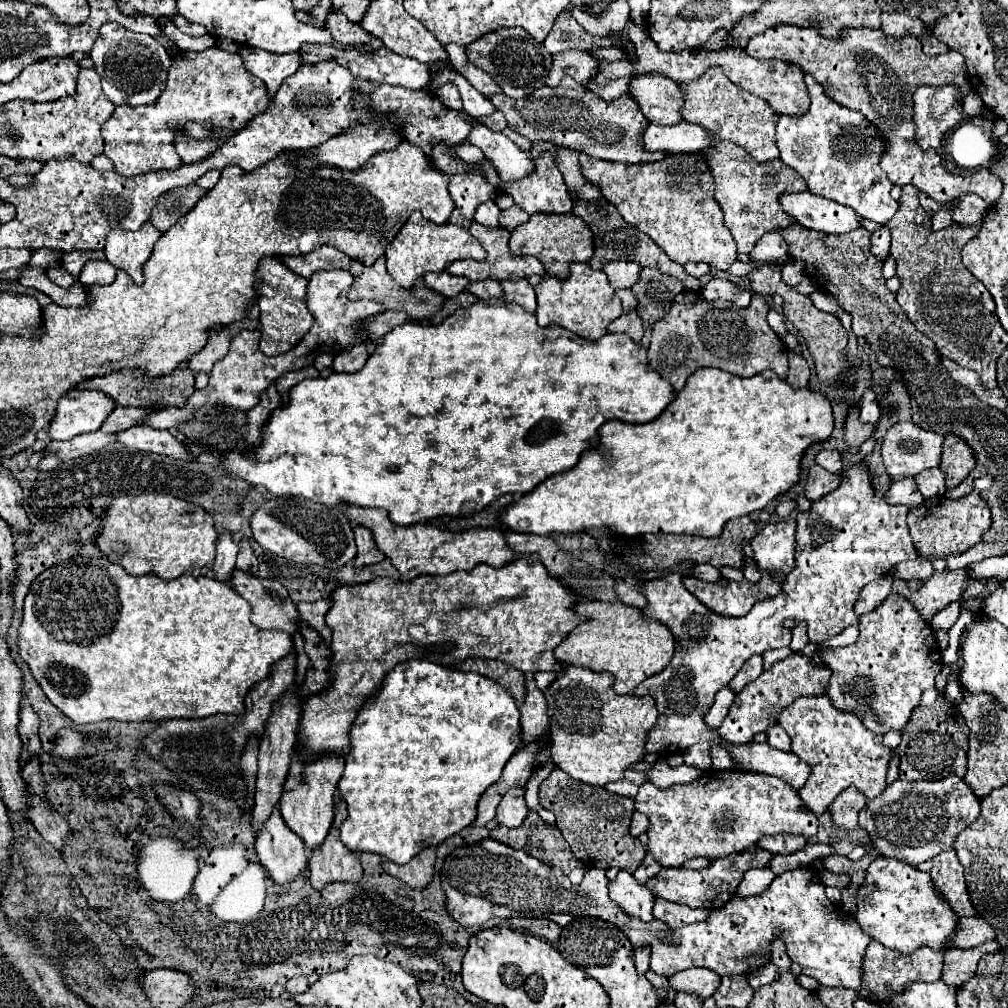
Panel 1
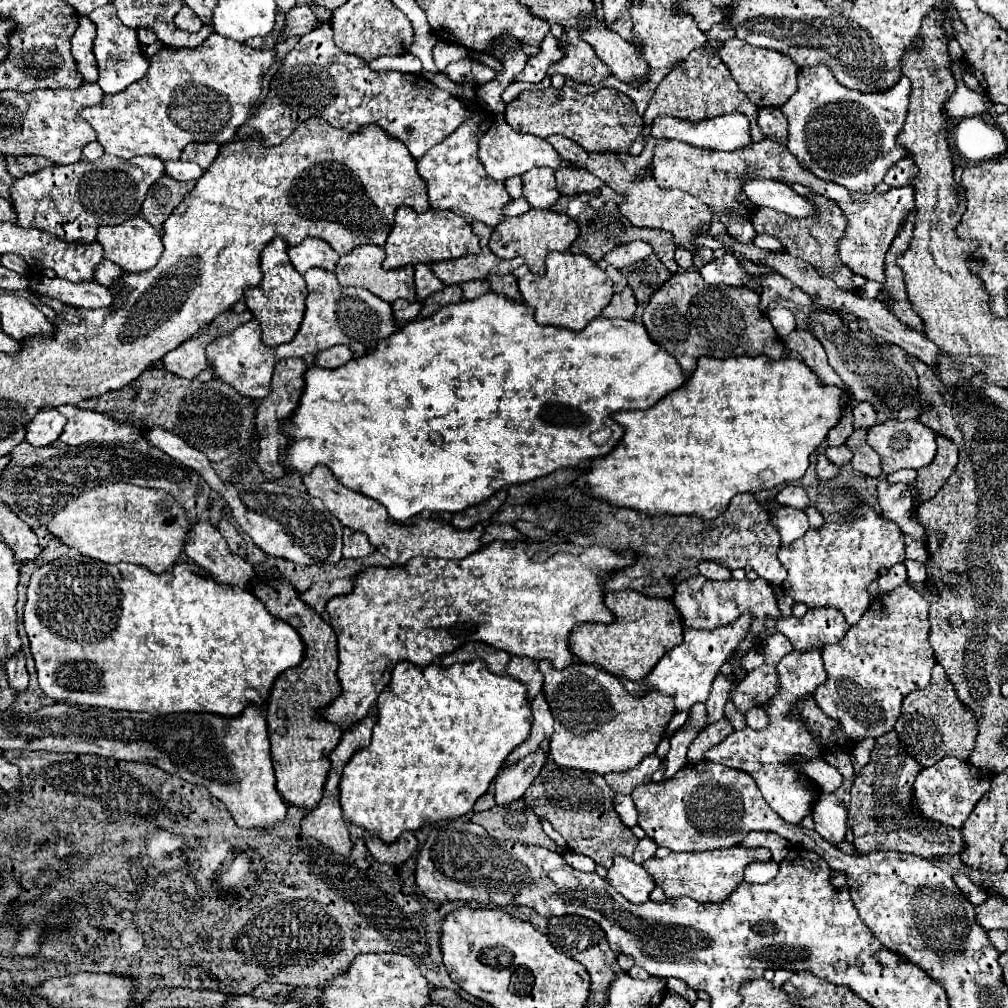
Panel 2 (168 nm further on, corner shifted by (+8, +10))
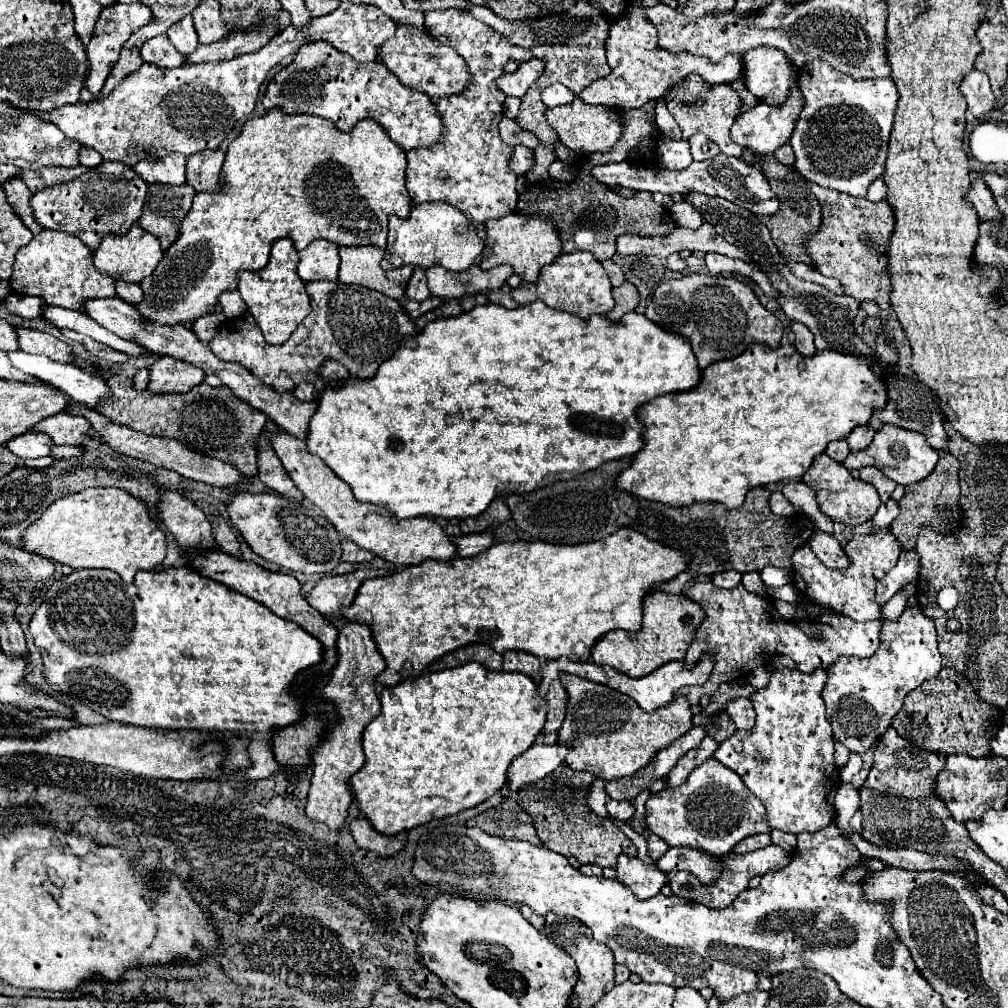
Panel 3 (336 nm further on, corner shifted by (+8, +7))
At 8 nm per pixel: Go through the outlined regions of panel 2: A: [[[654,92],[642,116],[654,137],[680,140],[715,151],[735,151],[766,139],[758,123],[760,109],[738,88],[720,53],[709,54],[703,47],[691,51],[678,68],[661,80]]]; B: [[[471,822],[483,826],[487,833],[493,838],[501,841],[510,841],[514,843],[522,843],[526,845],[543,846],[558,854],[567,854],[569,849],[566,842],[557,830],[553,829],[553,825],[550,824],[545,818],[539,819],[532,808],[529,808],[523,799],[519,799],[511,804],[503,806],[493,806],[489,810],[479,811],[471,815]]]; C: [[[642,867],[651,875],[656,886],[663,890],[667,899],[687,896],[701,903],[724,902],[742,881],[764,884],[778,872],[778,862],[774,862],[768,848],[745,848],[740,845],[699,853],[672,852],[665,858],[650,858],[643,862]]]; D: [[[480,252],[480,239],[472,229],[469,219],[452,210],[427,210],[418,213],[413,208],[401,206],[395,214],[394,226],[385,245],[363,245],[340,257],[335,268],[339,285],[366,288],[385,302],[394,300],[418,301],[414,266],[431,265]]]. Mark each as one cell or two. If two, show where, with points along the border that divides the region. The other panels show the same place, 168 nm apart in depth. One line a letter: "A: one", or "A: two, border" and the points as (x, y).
A: two, border (650, 125), (659, 114), (700, 120), (737, 112), (742, 113), (749, 121), (752, 142)
B: two, border (541, 819), (540, 827), (562, 849), (561, 853)
C: two, border (771, 859), (766, 861), (756, 860), (749, 863), (743, 870), (744, 880)
D: two, border (383, 247), (381, 265), (386, 270), (407, 263), (413, 267)

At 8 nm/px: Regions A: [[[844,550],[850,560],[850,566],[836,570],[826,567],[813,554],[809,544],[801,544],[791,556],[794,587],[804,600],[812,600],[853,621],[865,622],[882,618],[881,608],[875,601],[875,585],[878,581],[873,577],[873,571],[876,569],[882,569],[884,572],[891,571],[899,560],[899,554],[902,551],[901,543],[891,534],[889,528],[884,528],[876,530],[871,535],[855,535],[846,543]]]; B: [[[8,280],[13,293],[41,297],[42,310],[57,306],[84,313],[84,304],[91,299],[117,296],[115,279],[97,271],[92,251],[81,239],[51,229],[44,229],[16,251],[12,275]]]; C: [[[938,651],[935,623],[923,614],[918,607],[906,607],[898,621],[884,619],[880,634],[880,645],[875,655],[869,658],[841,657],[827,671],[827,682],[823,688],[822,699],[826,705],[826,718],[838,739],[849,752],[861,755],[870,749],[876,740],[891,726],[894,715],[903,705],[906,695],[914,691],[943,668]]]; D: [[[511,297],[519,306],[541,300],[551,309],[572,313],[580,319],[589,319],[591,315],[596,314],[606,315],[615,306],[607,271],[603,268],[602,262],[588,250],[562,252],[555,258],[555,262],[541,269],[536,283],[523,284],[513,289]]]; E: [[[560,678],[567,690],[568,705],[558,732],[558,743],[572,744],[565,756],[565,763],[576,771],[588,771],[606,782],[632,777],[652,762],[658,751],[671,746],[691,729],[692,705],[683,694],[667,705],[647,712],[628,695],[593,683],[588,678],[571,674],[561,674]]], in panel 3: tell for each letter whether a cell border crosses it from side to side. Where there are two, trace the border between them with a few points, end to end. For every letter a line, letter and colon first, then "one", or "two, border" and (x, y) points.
A: one
B: one
C: one
D: one
E: one

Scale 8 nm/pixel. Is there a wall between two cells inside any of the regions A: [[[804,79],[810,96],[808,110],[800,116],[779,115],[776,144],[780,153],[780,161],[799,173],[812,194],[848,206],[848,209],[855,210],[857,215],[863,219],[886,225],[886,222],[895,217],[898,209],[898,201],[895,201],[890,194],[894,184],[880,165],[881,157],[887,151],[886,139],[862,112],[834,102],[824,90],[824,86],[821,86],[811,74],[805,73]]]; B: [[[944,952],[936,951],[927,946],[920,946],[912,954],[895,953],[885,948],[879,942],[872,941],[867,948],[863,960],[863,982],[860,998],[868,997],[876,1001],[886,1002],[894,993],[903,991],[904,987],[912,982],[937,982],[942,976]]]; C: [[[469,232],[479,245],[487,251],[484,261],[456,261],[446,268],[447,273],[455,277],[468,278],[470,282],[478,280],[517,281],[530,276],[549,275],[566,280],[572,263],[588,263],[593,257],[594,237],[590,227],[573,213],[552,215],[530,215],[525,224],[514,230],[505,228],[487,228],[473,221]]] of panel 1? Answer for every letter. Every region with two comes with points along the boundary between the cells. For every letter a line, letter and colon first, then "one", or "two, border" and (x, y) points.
A: one
B: one
C: two, border (510, 231), (507, 242), (509, 251), (515, 256), (534, 256), (542, 264), (546, 274)

